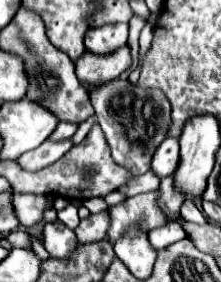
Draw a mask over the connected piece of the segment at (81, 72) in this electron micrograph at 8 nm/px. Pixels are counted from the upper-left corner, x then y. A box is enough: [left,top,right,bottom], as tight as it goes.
[76,46,130,90]

